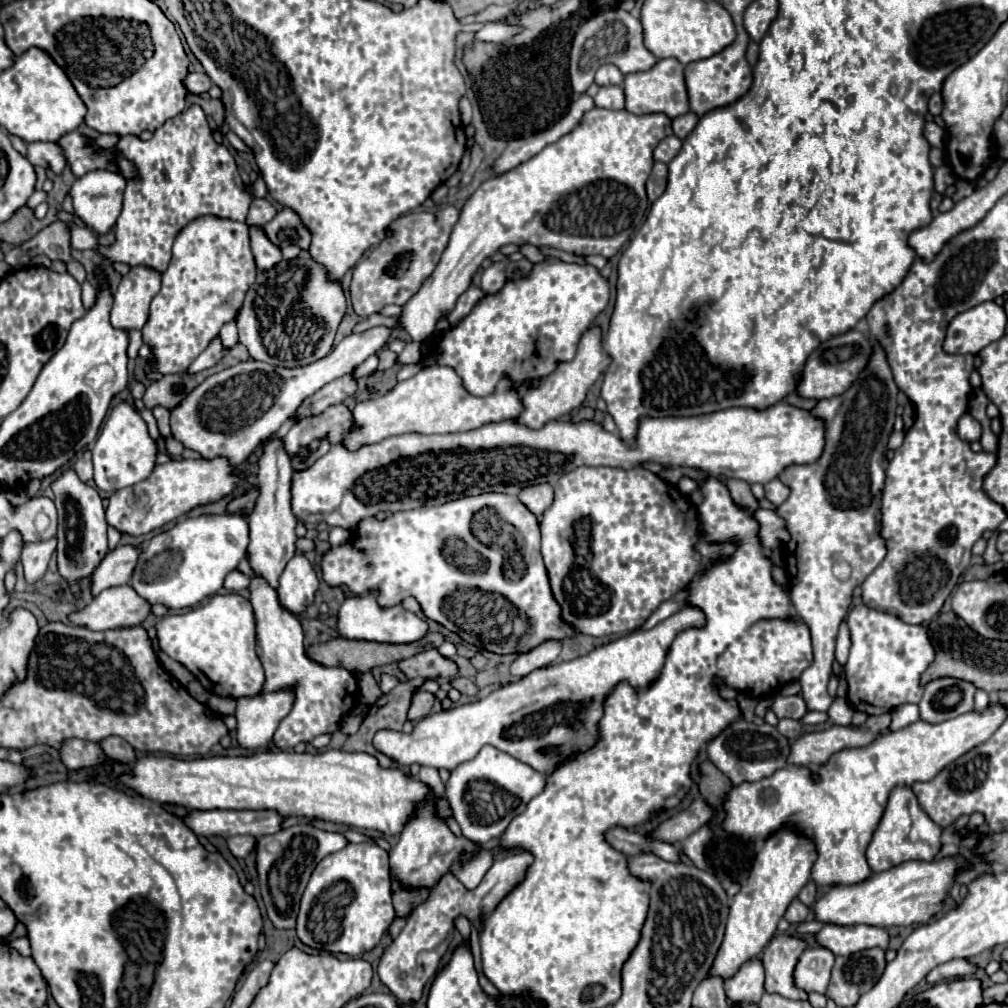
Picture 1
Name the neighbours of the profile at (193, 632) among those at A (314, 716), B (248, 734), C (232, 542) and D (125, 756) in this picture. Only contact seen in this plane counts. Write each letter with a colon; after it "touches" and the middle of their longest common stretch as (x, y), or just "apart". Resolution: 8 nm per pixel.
A: touches (255, 645)
B: touches (247, 696)
C: touches (196, 605)
D: apart

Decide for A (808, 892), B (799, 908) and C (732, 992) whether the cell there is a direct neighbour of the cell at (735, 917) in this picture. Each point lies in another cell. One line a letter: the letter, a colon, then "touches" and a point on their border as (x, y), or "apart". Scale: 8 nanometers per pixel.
A: touches (802, 888)
B: touches (787, 906)
C: touches (739, 968)

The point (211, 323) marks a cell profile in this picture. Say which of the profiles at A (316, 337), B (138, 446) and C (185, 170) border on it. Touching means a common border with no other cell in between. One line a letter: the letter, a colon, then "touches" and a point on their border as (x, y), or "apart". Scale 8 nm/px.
A: touches (246, 292)
B: apart
C: touches (190, 222)

